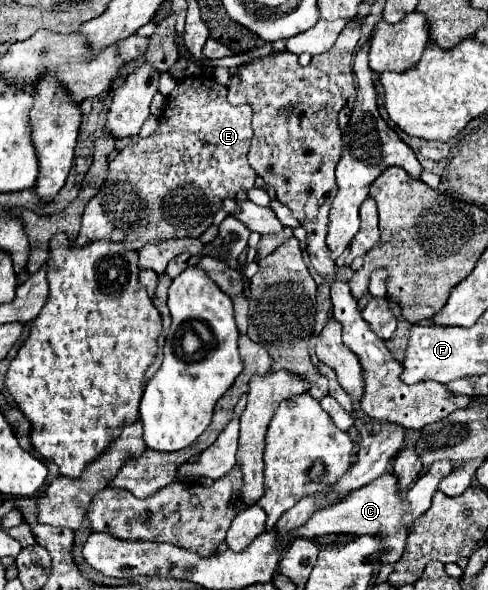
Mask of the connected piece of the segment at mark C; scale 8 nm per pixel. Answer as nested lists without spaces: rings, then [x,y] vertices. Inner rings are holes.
[[[437,460],[433,462],[433,466],[427,470],[427,474],[423,474],[413,486],[411,486],[411,498],[403,496],[397,492],[397,476],[385,472],[383,476],[379,476],[377,480],[365,484],[365,488],[357,488],[353,492],[349,492],[341,502],[327,506],[323,510],[317,510],[307,524],[295,528],[293,532],[289,532],[289,540],[293,538],[309,538],[315,540],[317,536],[325,536],[325,534],[377,534],[383,536],[383,552],[381,552],[381,560],[383,562],[397,562],[403,554],[405,548],[405,538],[409,532],[409,526],[415,518],[419,518],[431,504],[431,496],[437,492],[437,484],[443,476],[447,476],[451,472],[451,460]],[[393,550],[393,556],[385,556],[387,552]]]

